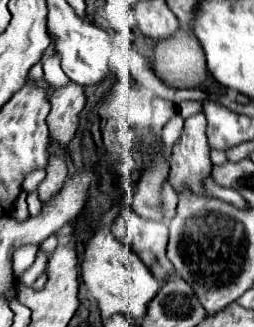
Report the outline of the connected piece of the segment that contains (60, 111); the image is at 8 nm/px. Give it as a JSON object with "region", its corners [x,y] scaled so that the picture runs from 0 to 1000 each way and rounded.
{"region":[[[154,239],[130,257],[185,281],[185,306],[201,318],[185,385],[201,398],[201,416],[240,440],[240,453],[264,459],[272,434],[295,422],[303,391],[311,391],[311,349],[327,343],[343,318],[327,263],[303,251],[264,251],[248,269],[209,275],[177,251],[177,239]]]}

